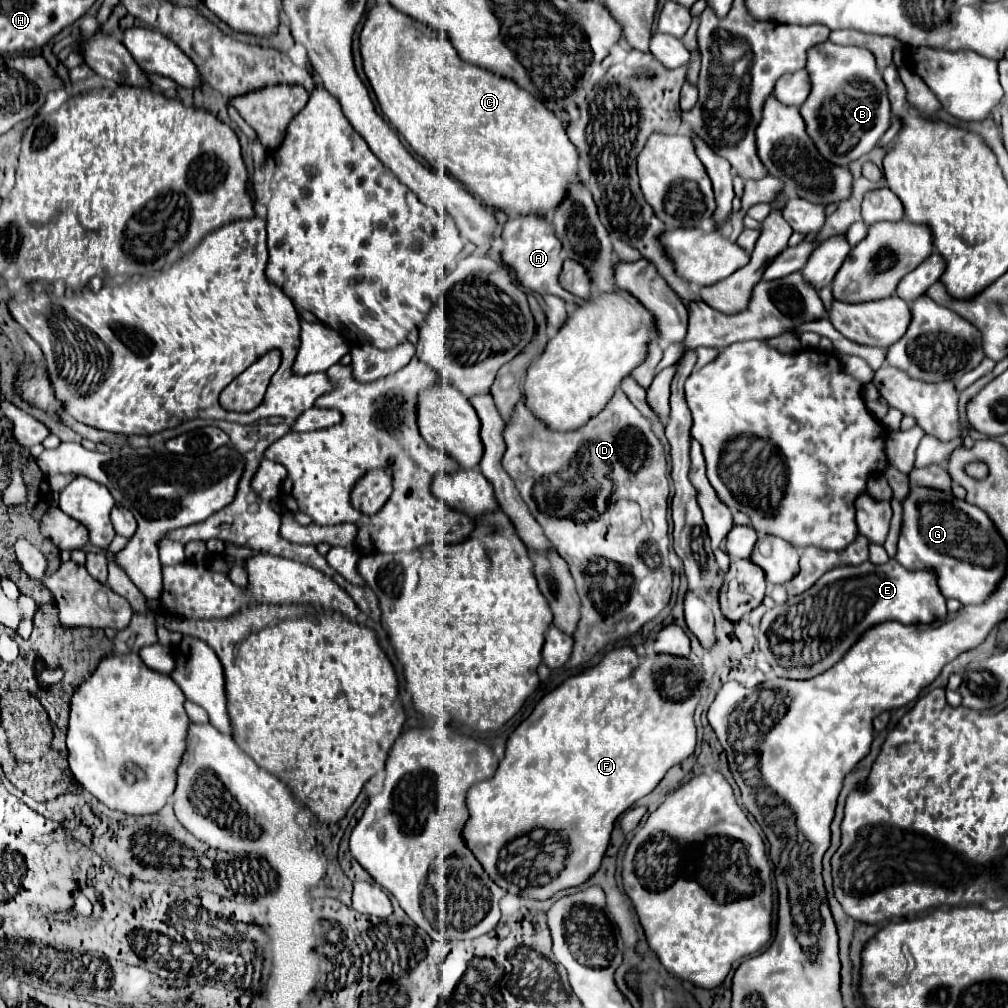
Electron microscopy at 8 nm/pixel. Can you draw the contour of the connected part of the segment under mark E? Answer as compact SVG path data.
M889 560L887 564L875 566L871 562L863 562L859 566L841 566L827 574L823 574L807 592L799 596L789 596L789 600L783 606L775 606L773 610L767 610L763 616L761 628L759 628L759 648L767 656L767 662L771 664L773 672L779 678L791 678L791 680L809 680L825 670L829 670L833 664L837 664L843 654L847 652L847 646L855 644L857 638L869 628L885 620L897 620L901 624L931 624L937 620L943 620L947 616L945 596L939 590L937 576L931 570L905 570L895 560Z

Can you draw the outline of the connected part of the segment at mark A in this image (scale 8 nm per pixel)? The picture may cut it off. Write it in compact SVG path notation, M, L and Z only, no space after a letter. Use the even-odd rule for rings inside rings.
M537 216L509 218L507 224L505 224L505 230L503 230L503 242L509 242L503 248L503 260L513 268L517 280L527 290L531 290L531 292L535 292L539 296L553 294L553 296L563 298L565 302L577 304L577 298L573 294L565 292L559 286L559 282L557 282L561 266L563 266L563 260L561 260L561 242L555 238L555 230L547 224L547 220L537 218ZM509 226L517 226L517 230L509 228Z

